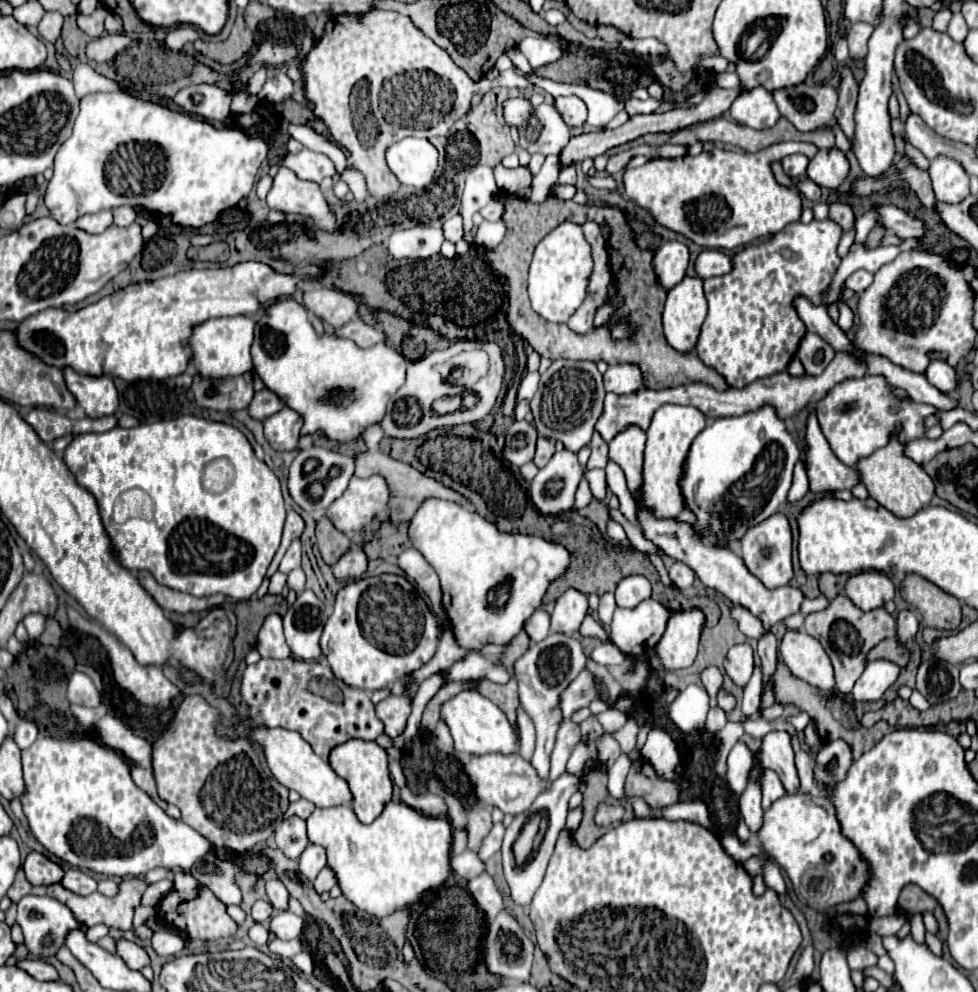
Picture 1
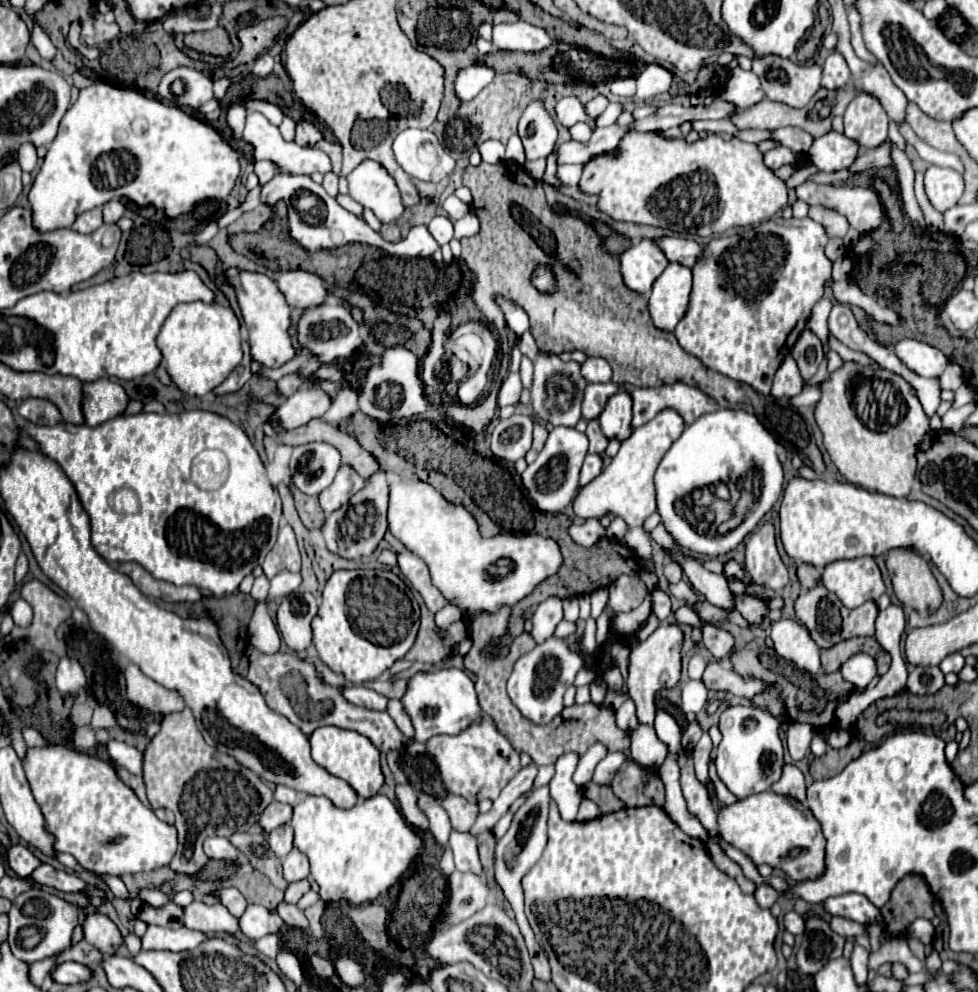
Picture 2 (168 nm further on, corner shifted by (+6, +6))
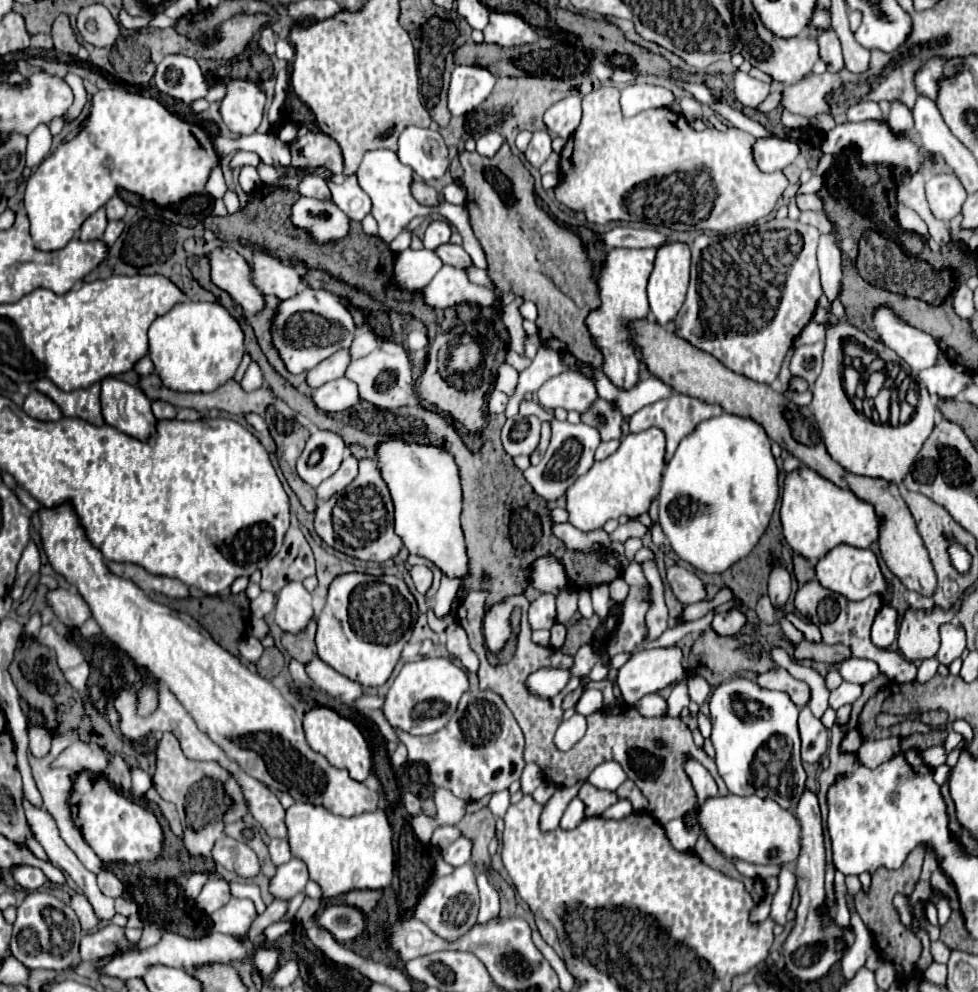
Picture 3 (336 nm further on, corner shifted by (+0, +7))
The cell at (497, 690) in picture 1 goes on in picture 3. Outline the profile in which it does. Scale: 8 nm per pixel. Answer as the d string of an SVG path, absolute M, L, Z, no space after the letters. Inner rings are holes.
M486 590L470 592L458 606L456 620L464 626L468 638L470 638L470 648L478 654L480 658L480 668L478 668L478 680L480 680L480 690L490 690L498 696L502 696L504 704L512 710L518 726L524 732L526 738L526 750L524 750L524 760L526 762L536 762L544 774L544 778L556 786L574 786L578 780L586 780L588 774L602 762L606 760L618 760L628 774L628 778L642 790L642 794L648 798L650 806L648 812L662 824L668 824L674 818L682 818L686 812L690 812L696 806L696 794L690 786L690 780L682 768L682 762L686 756L692 756L704 764L704 768L710 770L718 786L718 794L726 796L729 794L728 788L719 775L714 760L704 754L700 748L696 748L692 740L692 730L680 720L680 718L644 718L636 712L634 706L622 706L610 709L610 712L598 711L587 719L587 733L572 750L560 752L554 746L554 736L556 728L562 724L563 709L561 707L564 696L574 691L580 685L579 678L572 676L567 686L558 696L550 702L538 700L524 688L524 680L530 672L538 670L540 666L558 666L558 664L570 664L572 658L562 654L560 650L554 648L544 648L540 644L532 642L532 630L528 623L527 613L530 602L525 596L517 596L517 607L521 609L520 632L517 636L516 654L514 660L502 666L490 666L486 660L486 646L484 646L484 616L486 616ZM662 738L666 742L664 750L658 750L654 746L654 740Z

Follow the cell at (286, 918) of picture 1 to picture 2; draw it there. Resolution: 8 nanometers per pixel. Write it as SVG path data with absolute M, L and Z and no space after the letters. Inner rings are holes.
M248 905L246 911L242 913L242 917L238 919L238 925L240 925L240 931L248 939L256 941L268 933L278 933L282 927L282 921L278 915L270 913L262 905Z

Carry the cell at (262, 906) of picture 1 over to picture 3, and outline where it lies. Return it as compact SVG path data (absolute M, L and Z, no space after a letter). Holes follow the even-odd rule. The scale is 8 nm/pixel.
M208 880L200 892L200 896L196 898L196 904L200 910L204 910L206 914L216 912L218 908L222 908L222 904L228 904L232 900L230 894L230 886L226 880Z

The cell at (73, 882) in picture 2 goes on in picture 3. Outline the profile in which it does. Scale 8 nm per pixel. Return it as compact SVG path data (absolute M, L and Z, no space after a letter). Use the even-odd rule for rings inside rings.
M16 866L12 868L12 876L22 888L30 892L42 888L48 882L48 876L40 868L32 868L32 866Z

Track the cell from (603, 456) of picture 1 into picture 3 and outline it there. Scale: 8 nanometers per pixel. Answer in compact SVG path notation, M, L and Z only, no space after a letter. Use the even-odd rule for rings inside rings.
M598 398L596 404L582 414L582 422L594 426L600 432L602 440L620 438L622 436L622 414L612 408L612 402Z

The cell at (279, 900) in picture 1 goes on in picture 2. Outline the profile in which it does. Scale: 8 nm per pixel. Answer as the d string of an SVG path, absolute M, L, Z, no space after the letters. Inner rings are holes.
M284 901L278 905L278 915L282 917L282 921L290 927L296 927L296 929L302 929L302 931L310 931L310 925L308 925L308 919L302 911L296 909L296 905L284 905Z

